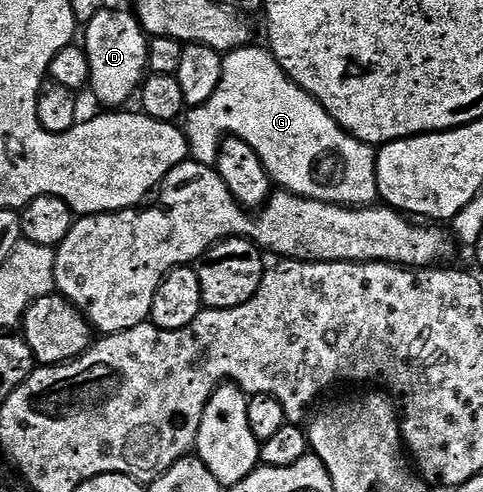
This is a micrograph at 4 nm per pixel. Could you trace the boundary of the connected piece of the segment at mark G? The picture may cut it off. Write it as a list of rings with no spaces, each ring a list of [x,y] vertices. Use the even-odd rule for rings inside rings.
[[[254,48],[232,49],[225,54],[222,59],[222,78],[212,97],[202,105],[193,106],[185,114],[184,132],[189,156],[202,165],[217,166],[218,144],[222,141],[223,136],[238,137],[244,143],[248,143],[248,147],[252,147],[252,151],[261,161],[266,172],[270,174],[271,182],[279,190],[295,193],[298,197],[305,197],[312,201],[329,201],[335,205],[347,207],[373,206],[379,200],[378,184],[376,183],[375,146],[365,145],[363,141],[357,141],[355,137],[345,133],[324,111],[322,104],[314,97],[308,96],[278,66],[278,61],[269,48]],[[325,153],[335,153],[342,160],[343,167],[346,168],[342,173],[342,178],[339,181],[332,182],[331,185],[325,185],[324,182],[318,181],[317,175],[314,174],[314,168],[317,167],[318,160]]]

